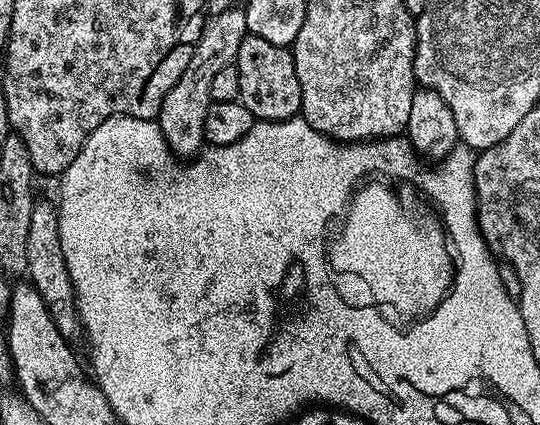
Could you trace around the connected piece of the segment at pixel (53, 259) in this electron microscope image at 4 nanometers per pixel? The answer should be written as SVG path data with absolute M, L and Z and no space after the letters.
M36 201L34 211L30 213L30 234L26 240L27 278L42 297L50 317L56 322L58 333L62 333L64 339L75 341L81 338L82 328L80 316L76 314L76 294L70 281L70 269L66 269L66 257L62 257L62 237L58 237L59 216L55 202Z

